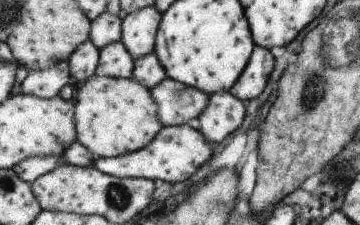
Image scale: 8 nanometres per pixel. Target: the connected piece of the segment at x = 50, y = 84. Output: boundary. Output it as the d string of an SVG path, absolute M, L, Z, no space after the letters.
M67 61L56 63L47 69L28 72L20 88L23 95L49 99L58 95L64 84L72 80Z

